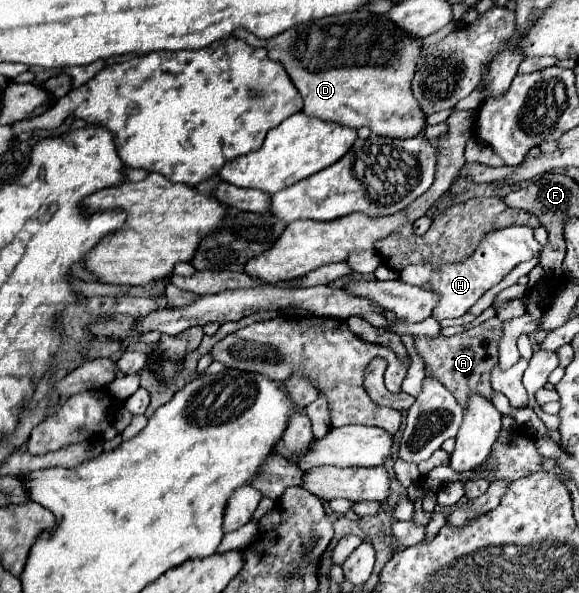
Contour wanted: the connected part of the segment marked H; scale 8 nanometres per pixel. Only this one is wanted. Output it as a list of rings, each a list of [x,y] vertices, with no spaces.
[[[508,226],[508,228],[502,228],[502,230],[490,232],[488,236],[482,238],[480,246],[476,248],[476,252],[466,262],[448,264],[448,266],[442,266],[440,270],[432,268],[430,264],[428,266],[406,266],[400,272],[400,280],[406,282],[406,284],[416,284],[416,282],[424,284],[424,282],[430,282],[430,290],[440,292],[440,302],[434,308],[432,316],[436,320],[458,318],[458,316],[466,314],[468,308],[474,306],[476,300],[486,290],[490,290],[492,286],[496,286],[514,266],[518,266],[520,262],[528,262],[528,260],[540,256],[542,246],[534,240],[532,234],[534,232],[528,226]]]

